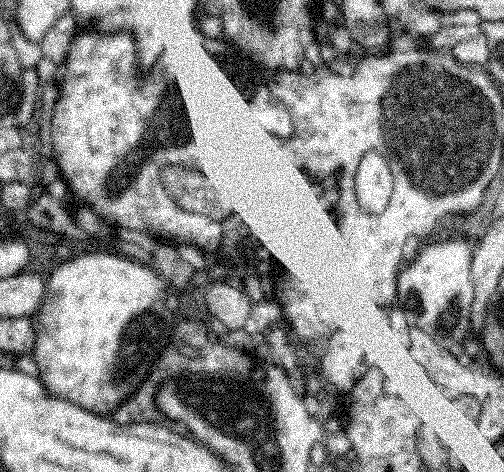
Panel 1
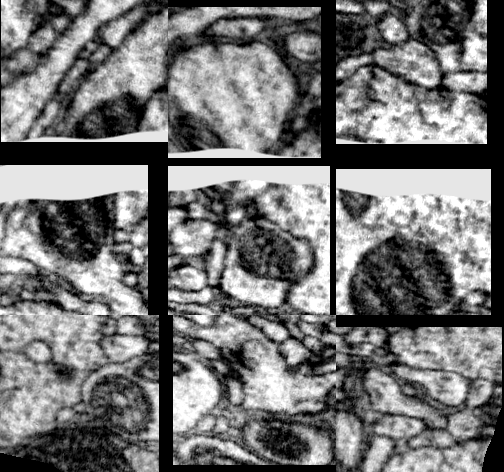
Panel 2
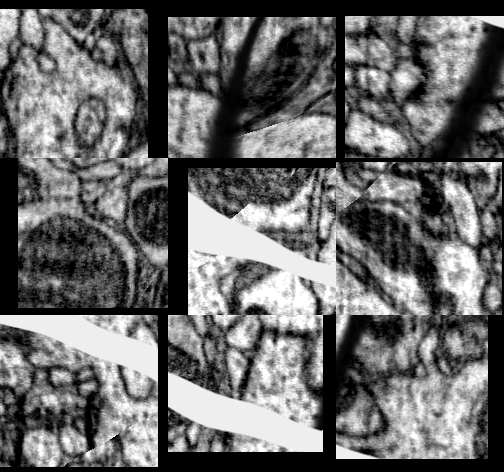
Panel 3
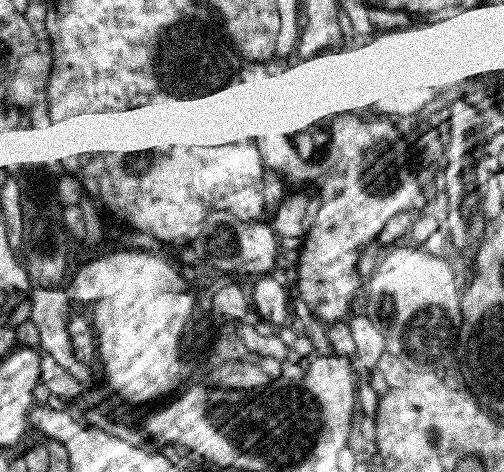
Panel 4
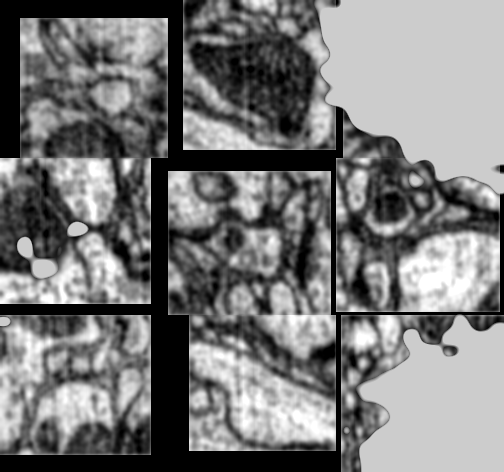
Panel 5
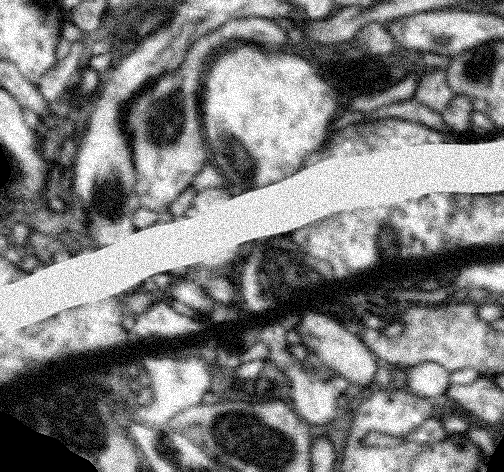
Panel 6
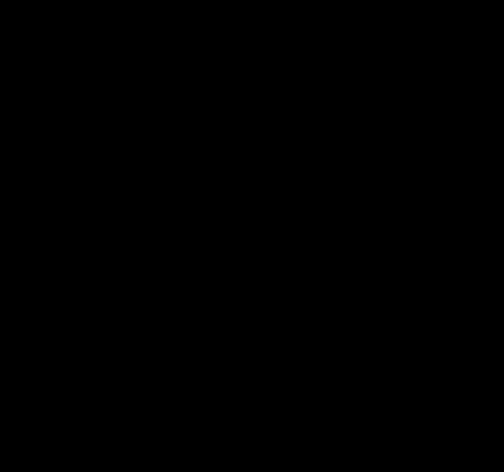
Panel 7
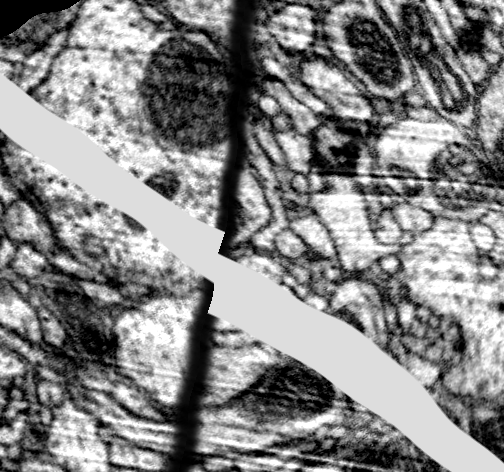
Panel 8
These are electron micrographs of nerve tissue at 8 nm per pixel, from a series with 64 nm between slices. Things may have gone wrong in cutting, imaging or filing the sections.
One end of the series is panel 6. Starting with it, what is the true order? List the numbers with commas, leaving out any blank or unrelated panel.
6, 8, 2, 4, 5, 1, 3

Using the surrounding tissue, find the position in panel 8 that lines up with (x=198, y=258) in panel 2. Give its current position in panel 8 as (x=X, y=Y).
(x=271, y=254)

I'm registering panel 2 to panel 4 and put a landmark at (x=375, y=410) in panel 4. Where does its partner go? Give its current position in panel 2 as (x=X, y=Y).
(x=63, y=312)

